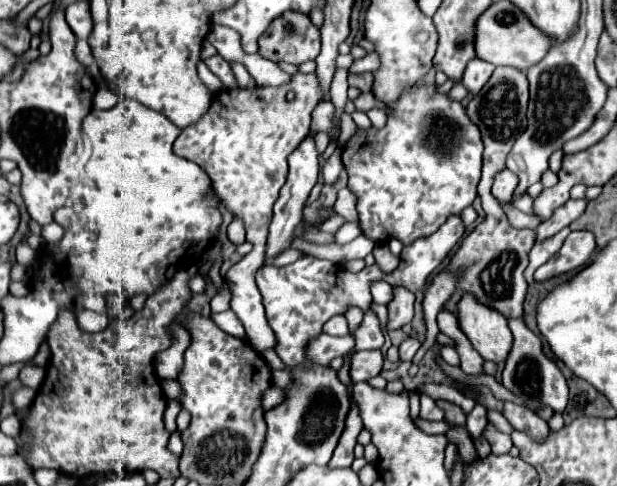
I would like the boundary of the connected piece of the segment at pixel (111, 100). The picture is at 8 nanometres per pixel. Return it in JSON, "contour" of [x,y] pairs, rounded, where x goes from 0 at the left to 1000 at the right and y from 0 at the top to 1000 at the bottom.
{"contour":[[[160,183],[154,195],[154,220],[157,224],[180,224],[190,216],[190,208],[193,208],[193,195],[177,187],[177,183]]]}

